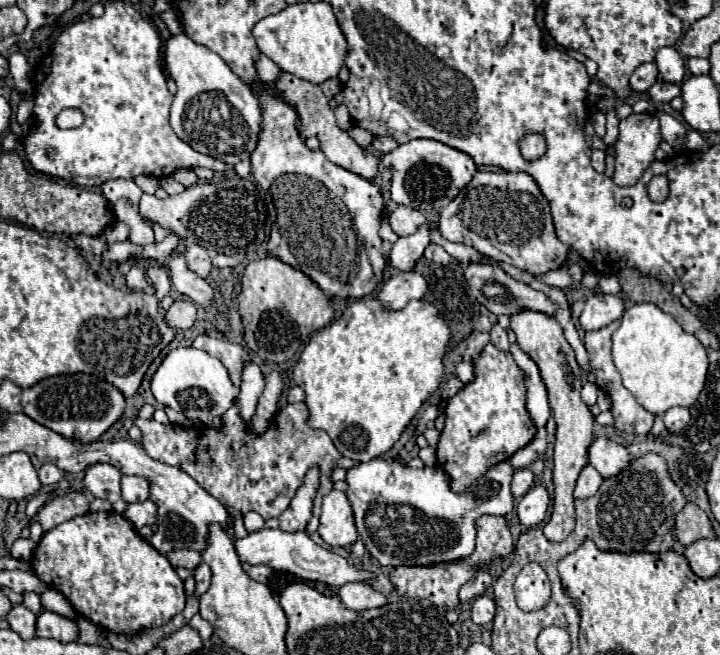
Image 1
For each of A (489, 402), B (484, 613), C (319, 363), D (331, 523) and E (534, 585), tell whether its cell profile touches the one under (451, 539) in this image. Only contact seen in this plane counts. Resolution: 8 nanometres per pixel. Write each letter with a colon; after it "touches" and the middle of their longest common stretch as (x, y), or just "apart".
A: touches (472, 483)
B: apart
C: touches (371, 459)
D: touches (352, 514)
E: apart

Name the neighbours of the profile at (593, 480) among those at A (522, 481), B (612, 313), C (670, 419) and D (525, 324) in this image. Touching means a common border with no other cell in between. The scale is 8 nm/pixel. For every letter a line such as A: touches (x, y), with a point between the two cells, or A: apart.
A: apart
B: apart
C: apart
D: touches (577, 478)

